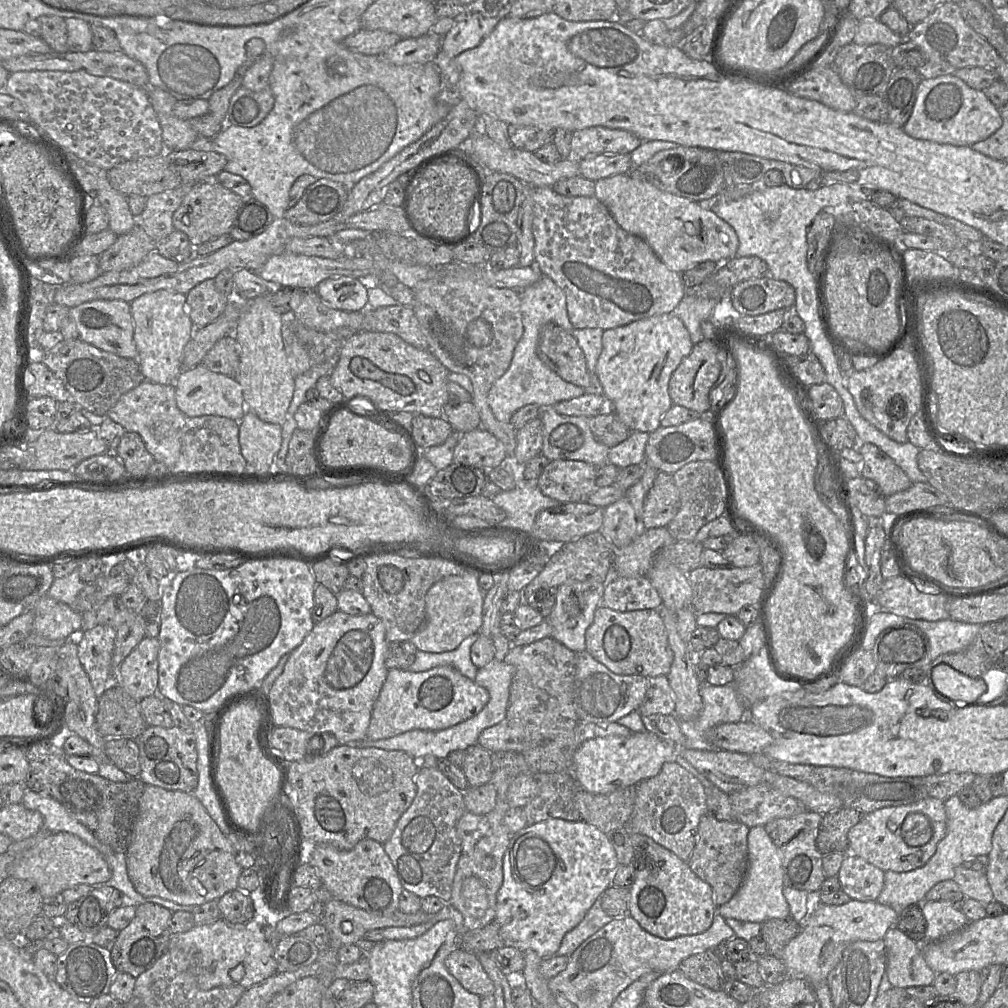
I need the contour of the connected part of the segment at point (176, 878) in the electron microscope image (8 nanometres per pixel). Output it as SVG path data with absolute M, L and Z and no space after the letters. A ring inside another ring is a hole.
M145 785L126 850L128 877L135 890L144 897L160 897L180 905L201 905L218 900L238 888L242 867L235 861L233 847L204 806L193 795Z

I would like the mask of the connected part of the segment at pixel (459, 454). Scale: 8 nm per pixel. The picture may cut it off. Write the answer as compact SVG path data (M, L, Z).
M485 429L462 433L453 453L453 463L494 469L507 459L504 444Z

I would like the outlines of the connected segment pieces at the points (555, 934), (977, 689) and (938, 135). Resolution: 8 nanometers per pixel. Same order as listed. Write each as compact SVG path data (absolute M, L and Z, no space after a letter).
M548 819L511 834L503 858L503 883L497 893L496 915L500 934L507 946L534 950L541 958L555 956L563 937L585 917L594 902L612 886L619 866L607 834L586 822Z
M946 663L932 670L935 691L957 703L974 704L986 692L987 685L981 678L971 678Z
M944 75L921 80L912 114L903 130L912 138L971 147L987 139L1001 126L1000 109L995 107L984 92L969 87L954 75Z

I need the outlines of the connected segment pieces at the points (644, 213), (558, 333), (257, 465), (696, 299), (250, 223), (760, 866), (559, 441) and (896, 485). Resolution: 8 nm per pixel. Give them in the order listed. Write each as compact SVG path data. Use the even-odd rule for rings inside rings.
M630 173L595 181L595 197L608 208L621 228L643 239L671 271L683 273L705 261L727 262L737 257L739 240L735 230L726 221L698 202L661 191L645 180L632 177Z
M555 323L543 326L537 353L542 362L562 379L586 389L590 374L585 354L576 338Z
M246 411L239 421L241 454L255 469L259 477L273 474L271 464L282 444L282 427L262 421L251 411Z
M687 290L687 294L673 311L684 323L694 345L705 339L701 323L710 319L716 302L716 299L703 298Z
M254 197L242 199L229 234L237 241L249 240L265 231L274 219L267 206Z
M764 826L749 829L748 867L742 885L736 894L725 904L717 908L717 913L725 919L734 918L746 922L763 922L790 916L790 906L783 895L783 866L779 848L773 843Z
M553 405L541 407L541 420L544 425L541 454L550 461L576 460L590 463L597 467L606 464L610 448L595 438L590 428L590 419L586 416L566 416L559 414Z
M860 443L863 457L862 477L875 481L884 496L909 488L913 482L907 474L880 448L871 443Z

